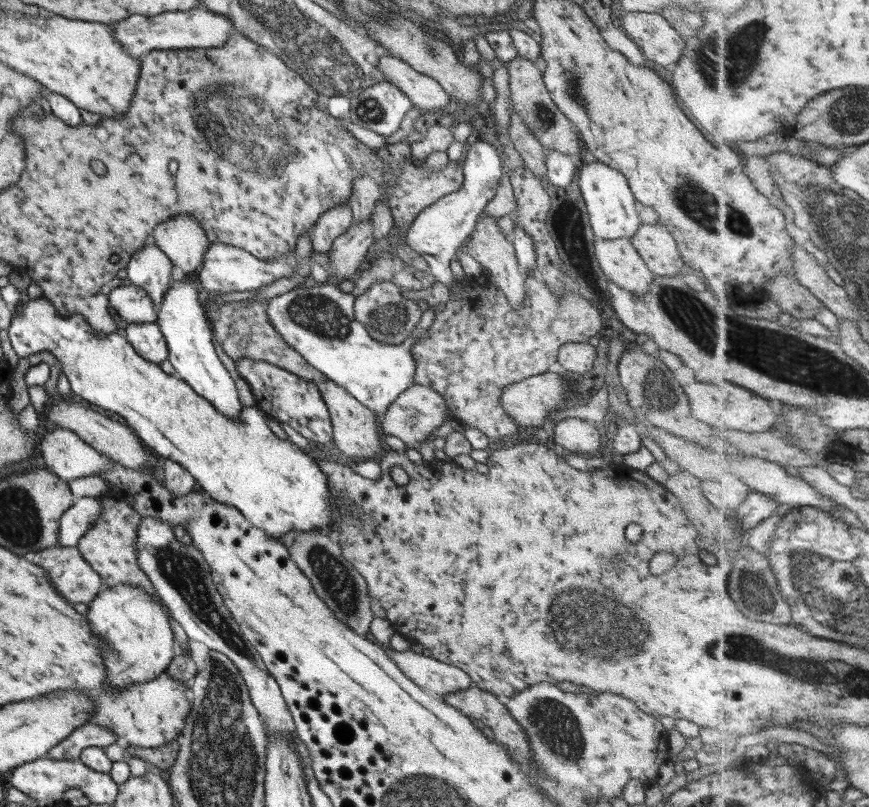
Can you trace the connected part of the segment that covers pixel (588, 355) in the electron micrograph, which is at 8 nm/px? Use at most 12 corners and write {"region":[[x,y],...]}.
{"region":[[570,342],[557,362],[568,372],[590,372],[596,347]]}

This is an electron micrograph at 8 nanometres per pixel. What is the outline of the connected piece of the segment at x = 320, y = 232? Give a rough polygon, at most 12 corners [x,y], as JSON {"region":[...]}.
{"region":[[350,201],[327,210],[311,230],[315,252],[329,252],[353,222]]}

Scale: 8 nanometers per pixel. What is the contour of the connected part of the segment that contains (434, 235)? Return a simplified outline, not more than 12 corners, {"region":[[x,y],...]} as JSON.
{"region":[[466,147],[462,188],[405,234],[446,286],[457,250],[503,177],[497,151]]}

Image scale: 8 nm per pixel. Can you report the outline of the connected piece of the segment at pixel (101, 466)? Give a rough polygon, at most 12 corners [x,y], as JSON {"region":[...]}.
{"region":[[68,428],[46,429],[38,447],[64,481],[113,468]]}

